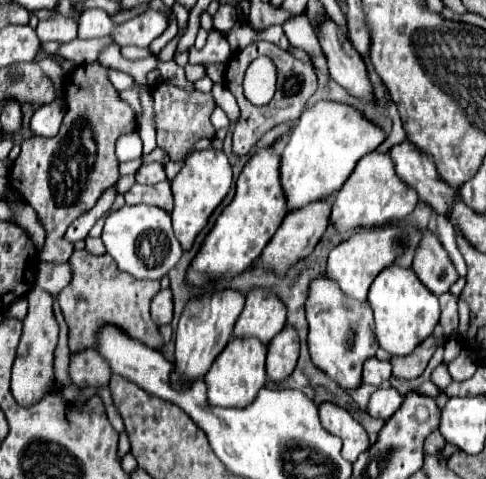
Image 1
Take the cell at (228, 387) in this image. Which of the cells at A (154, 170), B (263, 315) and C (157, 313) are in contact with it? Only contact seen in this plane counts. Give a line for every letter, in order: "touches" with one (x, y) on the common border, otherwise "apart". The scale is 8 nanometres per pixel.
A: apart
B: touches (250, 338)
C: apart

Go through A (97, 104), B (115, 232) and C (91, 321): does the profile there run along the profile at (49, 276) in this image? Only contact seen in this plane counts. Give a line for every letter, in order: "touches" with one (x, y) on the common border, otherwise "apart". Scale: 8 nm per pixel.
A: touches (54, 262)
B: apart
C: touches (69, 280)

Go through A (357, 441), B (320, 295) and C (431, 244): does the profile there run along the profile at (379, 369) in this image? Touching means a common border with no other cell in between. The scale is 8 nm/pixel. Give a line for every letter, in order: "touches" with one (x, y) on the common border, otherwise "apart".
A: apart
B: touches (363, 366)
C: apart

